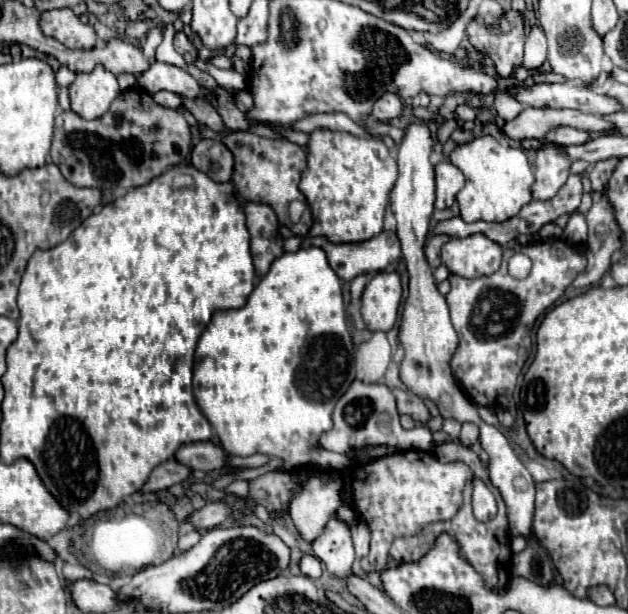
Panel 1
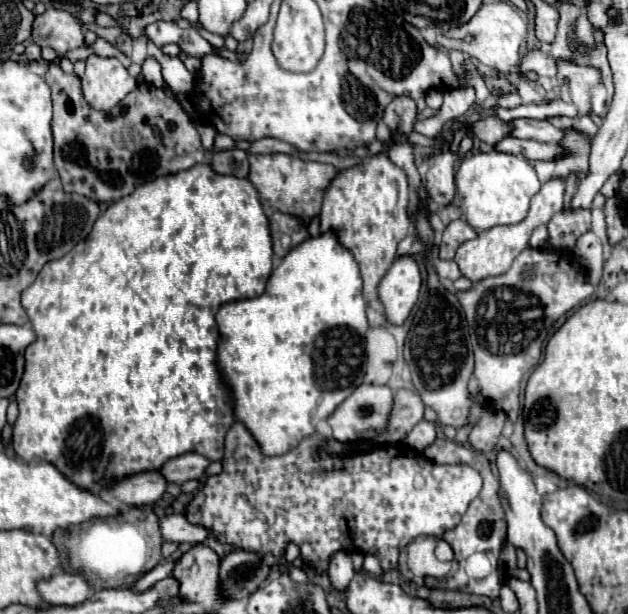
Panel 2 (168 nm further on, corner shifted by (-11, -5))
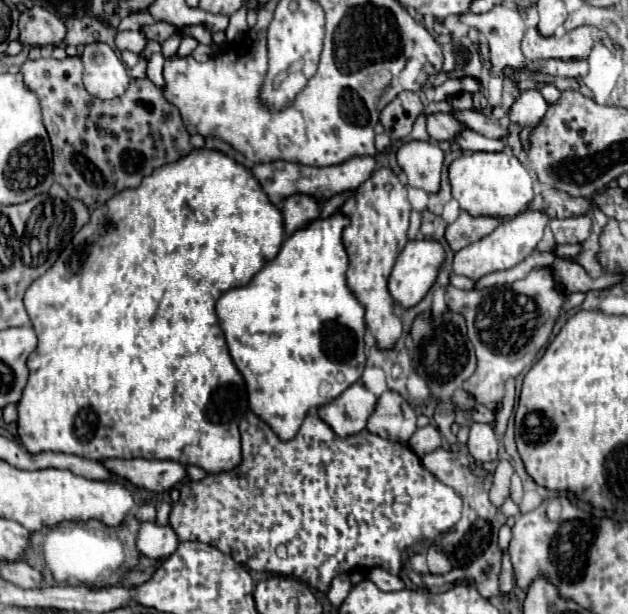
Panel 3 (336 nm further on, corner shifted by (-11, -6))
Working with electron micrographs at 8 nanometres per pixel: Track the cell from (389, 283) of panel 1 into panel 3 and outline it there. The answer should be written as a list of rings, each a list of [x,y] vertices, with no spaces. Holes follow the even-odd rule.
[[[408,240],[404,250],[400,252],[400,256],[396,258],[396,264],[394,264],[394,270],[392,270],[390,282],[388,282],[390,294],[396,300],[396,304],[402,308],[416,306],[426,296],[426,292],[432,288],[432,284],[436,282],[438,272],[444,264],[444,258],[446,258],[444,246],[438,240]]]

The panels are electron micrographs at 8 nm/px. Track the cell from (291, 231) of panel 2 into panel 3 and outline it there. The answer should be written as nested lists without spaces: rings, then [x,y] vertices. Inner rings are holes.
[[[292,194],[286,198],[282,214],[284,214],[284,228],[286,234],[306,226],[308,222],[316,220],[322,212],[322,202],[308,196],[308,194]]]

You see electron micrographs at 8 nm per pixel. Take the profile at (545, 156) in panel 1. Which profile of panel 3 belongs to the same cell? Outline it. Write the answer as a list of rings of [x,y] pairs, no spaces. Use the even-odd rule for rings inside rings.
[[[532,210],[520,212],[516,218],[510,218],[508,222],[500,224],[492,234],[458,250],[454,256],[454,274],[462,274],[472,280],[478,280],[496,270],[508,270],[520,264],[524,258],[528,258],[536,250],[536,244],[542,238],[546,222],[548,222],[548,216],[544,212],[532,212]]]

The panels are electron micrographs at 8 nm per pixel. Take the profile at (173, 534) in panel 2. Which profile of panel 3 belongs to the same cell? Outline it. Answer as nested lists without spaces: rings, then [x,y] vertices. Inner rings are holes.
[[[142,522],[136,548],[148,560],[164,560],[168,558],[178,546],[178,538],[170,526],[158,526],[154,522]]]

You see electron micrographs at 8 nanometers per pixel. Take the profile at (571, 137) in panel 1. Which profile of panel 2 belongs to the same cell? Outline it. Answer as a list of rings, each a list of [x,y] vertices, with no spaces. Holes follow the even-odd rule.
[[[516,119],[512,121],[512,135],[518,139],[534,139],[544,143],[560,143],[566,133],[562,129],[556,129],[548,121],[536,121],[536,119]]]

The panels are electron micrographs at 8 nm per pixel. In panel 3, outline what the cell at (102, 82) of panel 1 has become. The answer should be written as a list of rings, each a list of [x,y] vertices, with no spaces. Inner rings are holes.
[[[88,44],[80,58],[84,64],[84,86],[92,96],[110,100],[126,92],[128,70],[108,44]]]

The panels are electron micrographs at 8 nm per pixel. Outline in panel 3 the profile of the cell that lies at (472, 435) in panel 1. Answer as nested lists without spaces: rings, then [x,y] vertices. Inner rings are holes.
[[[472,424],[470,438],[468,438],[468,450],[478,464],[496,460],[498,458],[498,440],[494,436],[492,426]]]

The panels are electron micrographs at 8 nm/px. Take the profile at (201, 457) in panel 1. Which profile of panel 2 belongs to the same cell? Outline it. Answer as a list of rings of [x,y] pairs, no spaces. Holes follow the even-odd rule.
[[[184,453],[180,457],[170,459],[162,467],[162,475],[168,479],[168,483],[184,483],[188,479],[200,479],[206,473],[206,467],[210,461],[200,453]]]

